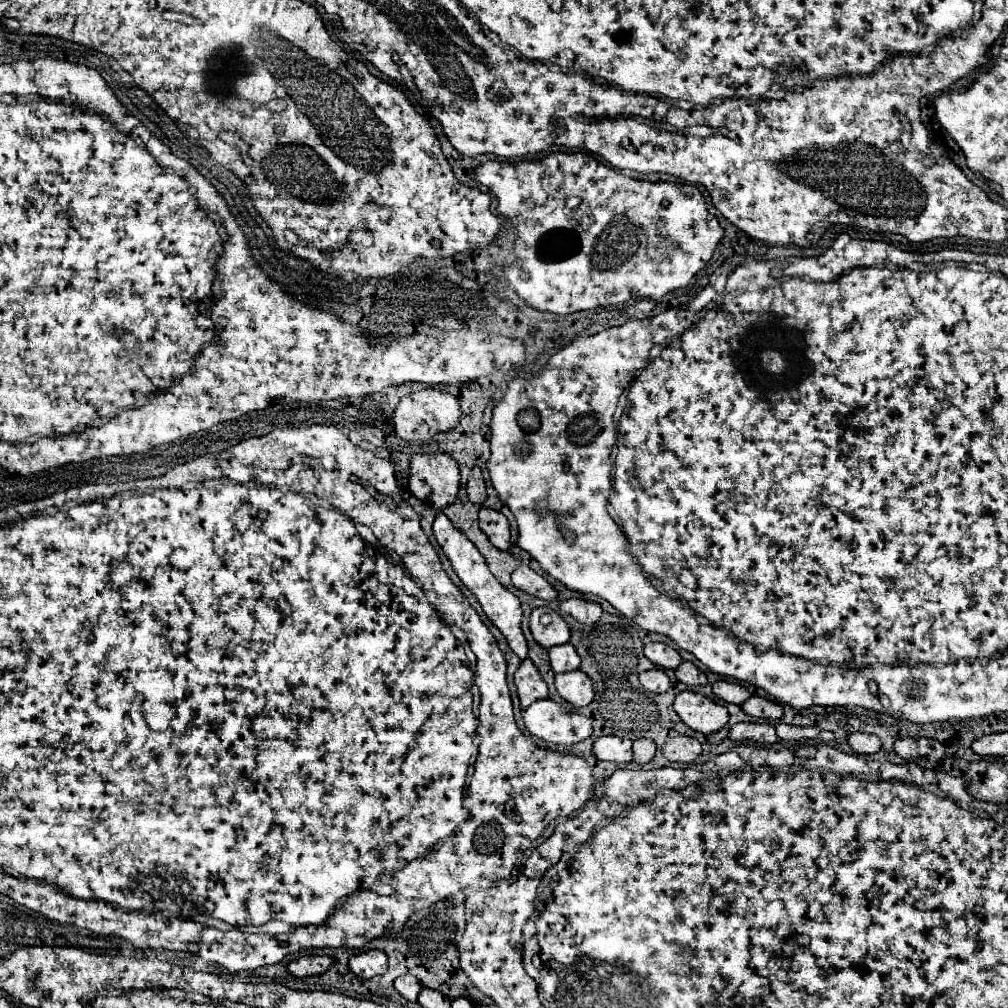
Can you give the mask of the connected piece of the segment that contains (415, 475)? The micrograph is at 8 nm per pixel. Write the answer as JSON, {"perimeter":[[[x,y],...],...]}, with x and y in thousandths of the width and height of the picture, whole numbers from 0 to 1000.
{"perimeter":[[[410,450],[406,486],[420,500],[439,506],[453,496],[457,472],[445,450]]]}

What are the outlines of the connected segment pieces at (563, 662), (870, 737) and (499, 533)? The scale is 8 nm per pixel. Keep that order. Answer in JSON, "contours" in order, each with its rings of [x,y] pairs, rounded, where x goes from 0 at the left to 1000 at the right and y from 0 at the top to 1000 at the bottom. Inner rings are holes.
{"contours":[[[[557,639],[557,641],[549,641],[543,645],[545,647],[545,655],[547,655],[547,665],[551,669],[557,667],[566,667],[574,663],[574,649],[570,647],[568,639]]],[[[844,728],[842,730],[842,740],[850,748],[864,750],[864,748],[868,748],[868,746],[874,744],[874,734],[868,728]]],[[[477,504],[475,506],[475,522],[491,544],[495,544],[499,548],[505,546],[505,534],[507,534],[505,516],[497,508],[487,506],[487,504]]]]}

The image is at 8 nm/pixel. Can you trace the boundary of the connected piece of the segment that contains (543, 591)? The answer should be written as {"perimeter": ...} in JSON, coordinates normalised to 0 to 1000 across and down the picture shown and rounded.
{"perimeter":[[[525,562],[513,563],[507,569],[507,577],[511,583],[515,583],[523,589],[529,589],[533,593],[539,593],[539,595],[551,595],[553,593],[553,585],[537,569],[527,565]]]}

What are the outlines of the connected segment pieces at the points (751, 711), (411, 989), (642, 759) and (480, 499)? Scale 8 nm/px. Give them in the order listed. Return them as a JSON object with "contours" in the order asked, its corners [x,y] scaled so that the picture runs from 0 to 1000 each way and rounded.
{"contours":[[[[745,690],[743,694],[739,694],[735,698],[737,706],[747,710],[747,712],[767,712],[767,714],[773,714],[777,710],[777,702],[775,698],[767,696],[767,694],[761,694],[761,692],[755,692],[755,690]]],[[[402,966],[402,968],[392,970],[392,982],[394,982],[400,990],[404,990],[406,994],[412,994],[414,988],[416,988],[416,984],[418,984],[418,976],[416,976],[416,972],[410,970],[408,966]]],[[[640,732],[630,734],[628,736],[628,756],[634,760],[640,760],[642,756],[648,754],[650,744],[652,744],[652,740],[648,734],[640,734]]],[[[469,464],[465,478],[463,478],[463,492],[467,498],[471,500],[479,500],[483,494],[483,486],[481,486],[481,476],[477,470],[477,464]]]]}

